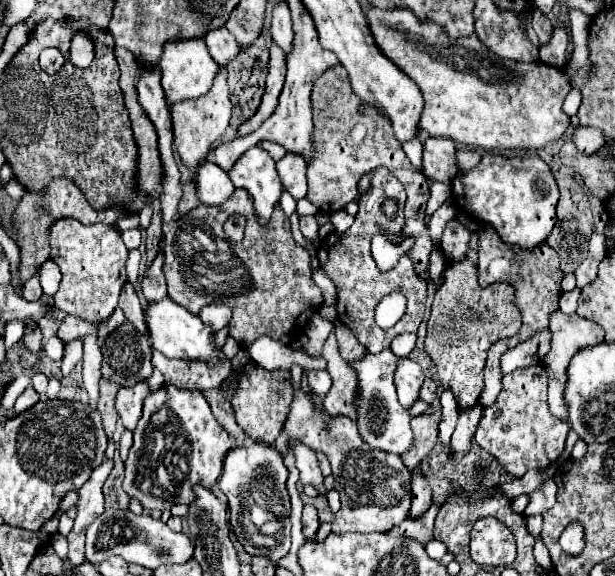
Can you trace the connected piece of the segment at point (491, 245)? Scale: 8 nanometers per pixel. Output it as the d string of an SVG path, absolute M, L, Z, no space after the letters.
M492 227L480 229L480 233L478 233L478 281L480 281L480 287L486 287L486 285L492 285L498 281L510 283L514 287L514 297L516 297L514 305L518 307L518 311L522 315L520 331L514 337L498 341L496 345L492 345L488 349L486 367L484 367L484 391L480 397L482 407L492 405L502 389L502 373L500 373L500 365L498 365L500 353L516 347L518 343L532 337L536 331L548 327L548 315L558 309L562 277L564 277L564 273L560 271L558 253L552 247L548 247L546 243L538 245L532 251L522 251L520 247L512 247L512 245L502 243L498 233Z

